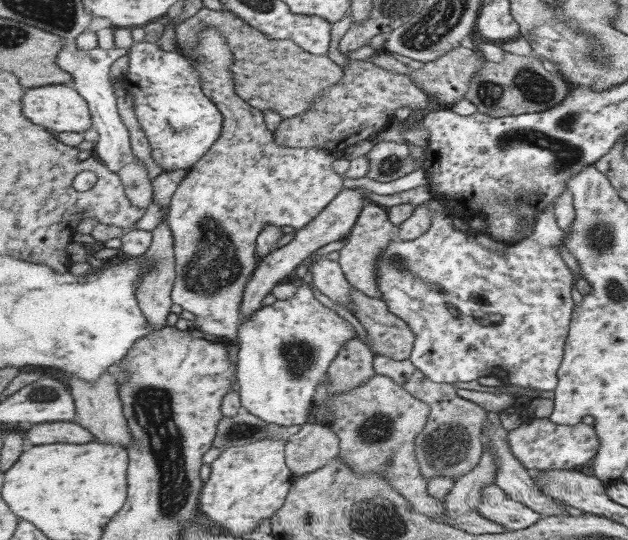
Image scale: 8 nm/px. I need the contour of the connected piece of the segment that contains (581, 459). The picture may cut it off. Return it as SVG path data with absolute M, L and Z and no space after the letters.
M527 418L521 425L510 431L510 450L516 458L531 471L544 469L568 470L574 466L589 464L598 452L598 434L583 423L576 425L554 424L548 418Z

